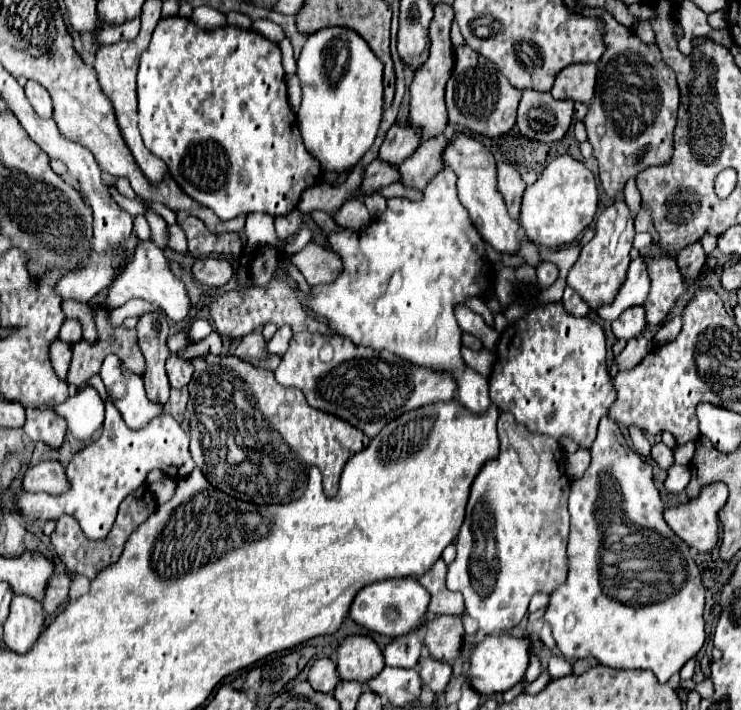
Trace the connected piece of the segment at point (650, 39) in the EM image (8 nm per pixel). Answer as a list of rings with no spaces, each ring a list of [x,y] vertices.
[[[641,23],[637,29],[635,29],[635,35],[645,41],[645,43],[655,43],[655,33],[651,29],[651,23]]]

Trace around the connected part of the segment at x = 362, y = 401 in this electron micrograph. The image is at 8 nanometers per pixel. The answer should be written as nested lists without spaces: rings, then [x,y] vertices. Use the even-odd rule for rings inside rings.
[[[295,333],[289,341],[289,349],[281,357],[275,377],[283,387],[301,389],[313,409],[351,423],[371,439],[389,421],[401,417],[409,409],[435,401],[449,401],[457,389],[455,381],[417,383],[417,367],[389,351],[373,351],[369,347],[355,345],[343,335],[319,333]],[[327,343],[333,347],[333,359],[325,363],[319,359],[319,349]]]

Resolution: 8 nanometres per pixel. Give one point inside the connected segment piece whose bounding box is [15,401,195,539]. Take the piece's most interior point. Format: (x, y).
(101, 475)

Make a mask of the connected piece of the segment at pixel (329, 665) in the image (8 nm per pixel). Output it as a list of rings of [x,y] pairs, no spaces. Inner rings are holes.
[[[317,659],[309,669],[307,683],[321,693],[333,693],[335,685],[339,683],[335,663],[331,659]]]

